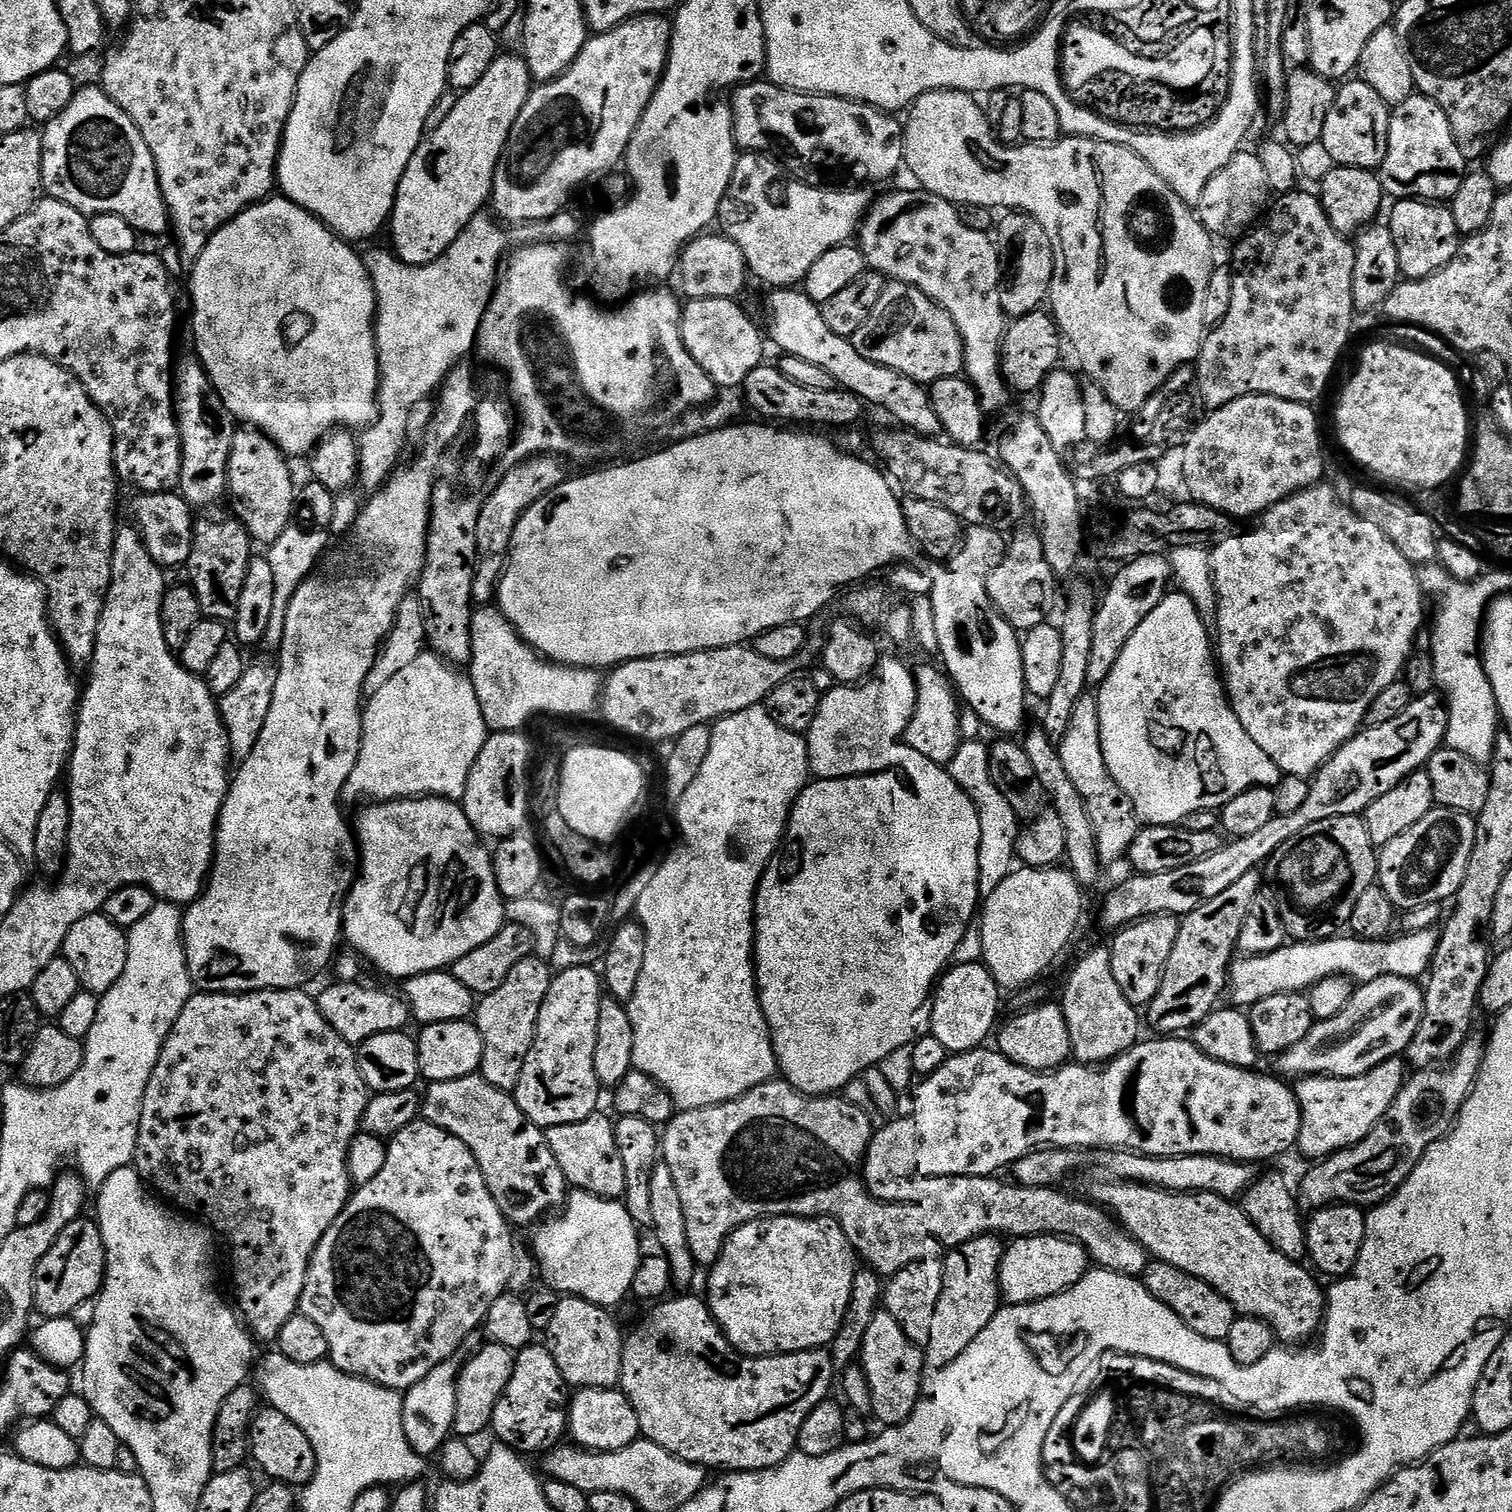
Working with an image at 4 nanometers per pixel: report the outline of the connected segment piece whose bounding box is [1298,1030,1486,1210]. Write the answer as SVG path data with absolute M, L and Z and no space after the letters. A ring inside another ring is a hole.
M1473 1031L1443 1070L1417 1071L1416 1077L1413 1080L1411 1077L1401 1088L1392 1109L1363 1142L1355 1144L1353 1148L1337 1151L1321 1163L1324 1164L1321 1168L1314 1169L1305 1178L1300 1196L1298 1192L1299 1207L1321 1210L1329 1206L1375 1206L1392 1199L1406 1178L1410 1178L1414 1166L1418 1166L1426 1150L1451 1132L1466 1098L1476 1085L1485 1047L1485 1033Z

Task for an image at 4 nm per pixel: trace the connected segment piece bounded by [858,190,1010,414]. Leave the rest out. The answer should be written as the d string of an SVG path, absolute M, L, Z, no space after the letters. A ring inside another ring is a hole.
M915 191L892 192L871 201L858 229L859 250L871 271L880 273L889 281L910 284L922 290L922 294L948 311L950 318L954 318L954 326L958 326L958 334L964 339L963 375L972 384L985 413L1000 412L1010 397L1008 383L1000 369L1000 347L1006 327L1006 317L1000 305L1002 257L989 233L972 230L962 222L957 205L929 192Z

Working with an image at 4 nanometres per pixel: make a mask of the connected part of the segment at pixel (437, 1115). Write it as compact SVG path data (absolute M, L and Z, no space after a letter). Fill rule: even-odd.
M463 1076L453 1080L434 1080L427 1085L428 1089L422 1092L423 1119L445 1128L448 1132L455 1132L459 1140L466 1142L478 1162L482 1174L486 1178L486 1186L490 1186L490 1194L494 1194L494 1202L504 1211L513 1225L537 1223L536 1215L543 1208L552 1208L563 1205L570 1185L564 1179L562 1166L550 1150L545 1129L539 1128L516 1105L515 1099L509 1093L490 1086L483 1076Z

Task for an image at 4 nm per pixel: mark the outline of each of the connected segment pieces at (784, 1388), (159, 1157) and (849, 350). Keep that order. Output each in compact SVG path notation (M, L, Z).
M674 1296L661 1299L653 1307L657 1308L653 1312L646 1313L644 1321L632 1333L627 1333L624 1341L619 1387L634 1406L634 1414L638 1414L638 1426L643 1439L653 1440L655 1444L670 1450L678 1458L689 1460L691 1464L703 1464L709 1469L724 1468L720 1470L755 1472L758 1468L775 1468L797 1451L802 1422L806 1422L806 1414L810 1414L810 1410L814 1410L814 1406L818 1406L829 1395L828 1387L831 1386L832 1376L834 1376L831 1351L823 1346L801 1348L794 1352L749 1356L729 1342L724 1331L720 1329L718 1321L712 1317L712 1310L708 1306L707 1299L700 1297L699 1300L696 1296Z
M263 988L261 992L197 991L186 1002L182 1014L178 1014L178 1022L174 1022L162 1046L142 1102L134 1167L140 1177L161 1197L173 1196L177 1200L175 1203L185 1213L195 1213L192 1212L195 1208L204 1212L203 1219L210 1225L211 1231L217 1237L224 1236L228 1243L228 1252L232 1255L232 1284L236 1287L237 1300L235 1303L246 1321L248 1331L257 1341L279 1341L282 1326L286 1326L288 1319L300 1312L302 1290L314 1250L322 1234L330 1230L334 1218L338 1218L354 1191L352 1175L348 1169L348 1151L350 1142L356 1133L361 1131L369 1095L370 1089L362 1078L362 1070L358 1070L356 1048L345 1042L338 1030L334 1030L334 1026L322 1014L317 997L313 993L311 996L308 990Z
M778 288L767 293L768 296L768 328L766 324L766 332L770 337L771 343L772 340L777 344L781 349L779 350L785 356L797 356L802 358L806 362L814 362L814 366L822 366L822 370L826 370L826 374L830 374L830 378L834 378L839 387L843 388L846 392L852 392L860 400L864 401L865 405L871 406L872 404L876 408L881 408L884 412L889 412L894 419L897 420L897 425L903 426L909 432L917 432L919 436L927 436L929 438L936 438L941 435L942 429L938 416L935 414L935 410L932 409L931 402L929 400L929 389L925 385L920 384L914 378L906 378L906 374L898 374L898 370L890 370L890 366L878 366L874 362L870 362L870 358L862 358L862 354L858 354L858 350L854 350L851 339L847 336L839 336L834 334L834 330L830 330L830 326L826 326L826 318L822 318L820 313L821 305L816 304L809 298L808 295L802 290L797 290L796 288Z

